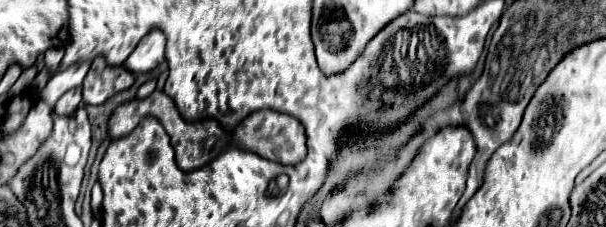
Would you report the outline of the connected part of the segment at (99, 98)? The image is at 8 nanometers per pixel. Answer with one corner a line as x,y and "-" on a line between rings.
96,57
84,79
84,103
100,105
114,93
120,93
132,85
132,73
126,67
106,65
102,57

